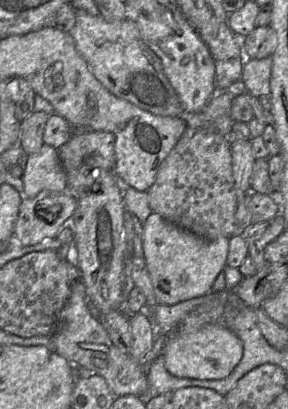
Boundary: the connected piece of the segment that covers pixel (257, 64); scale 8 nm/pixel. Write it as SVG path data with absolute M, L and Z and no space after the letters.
M272 56L263 59L246 59L240 90L257 98L270 95L272 62Z

